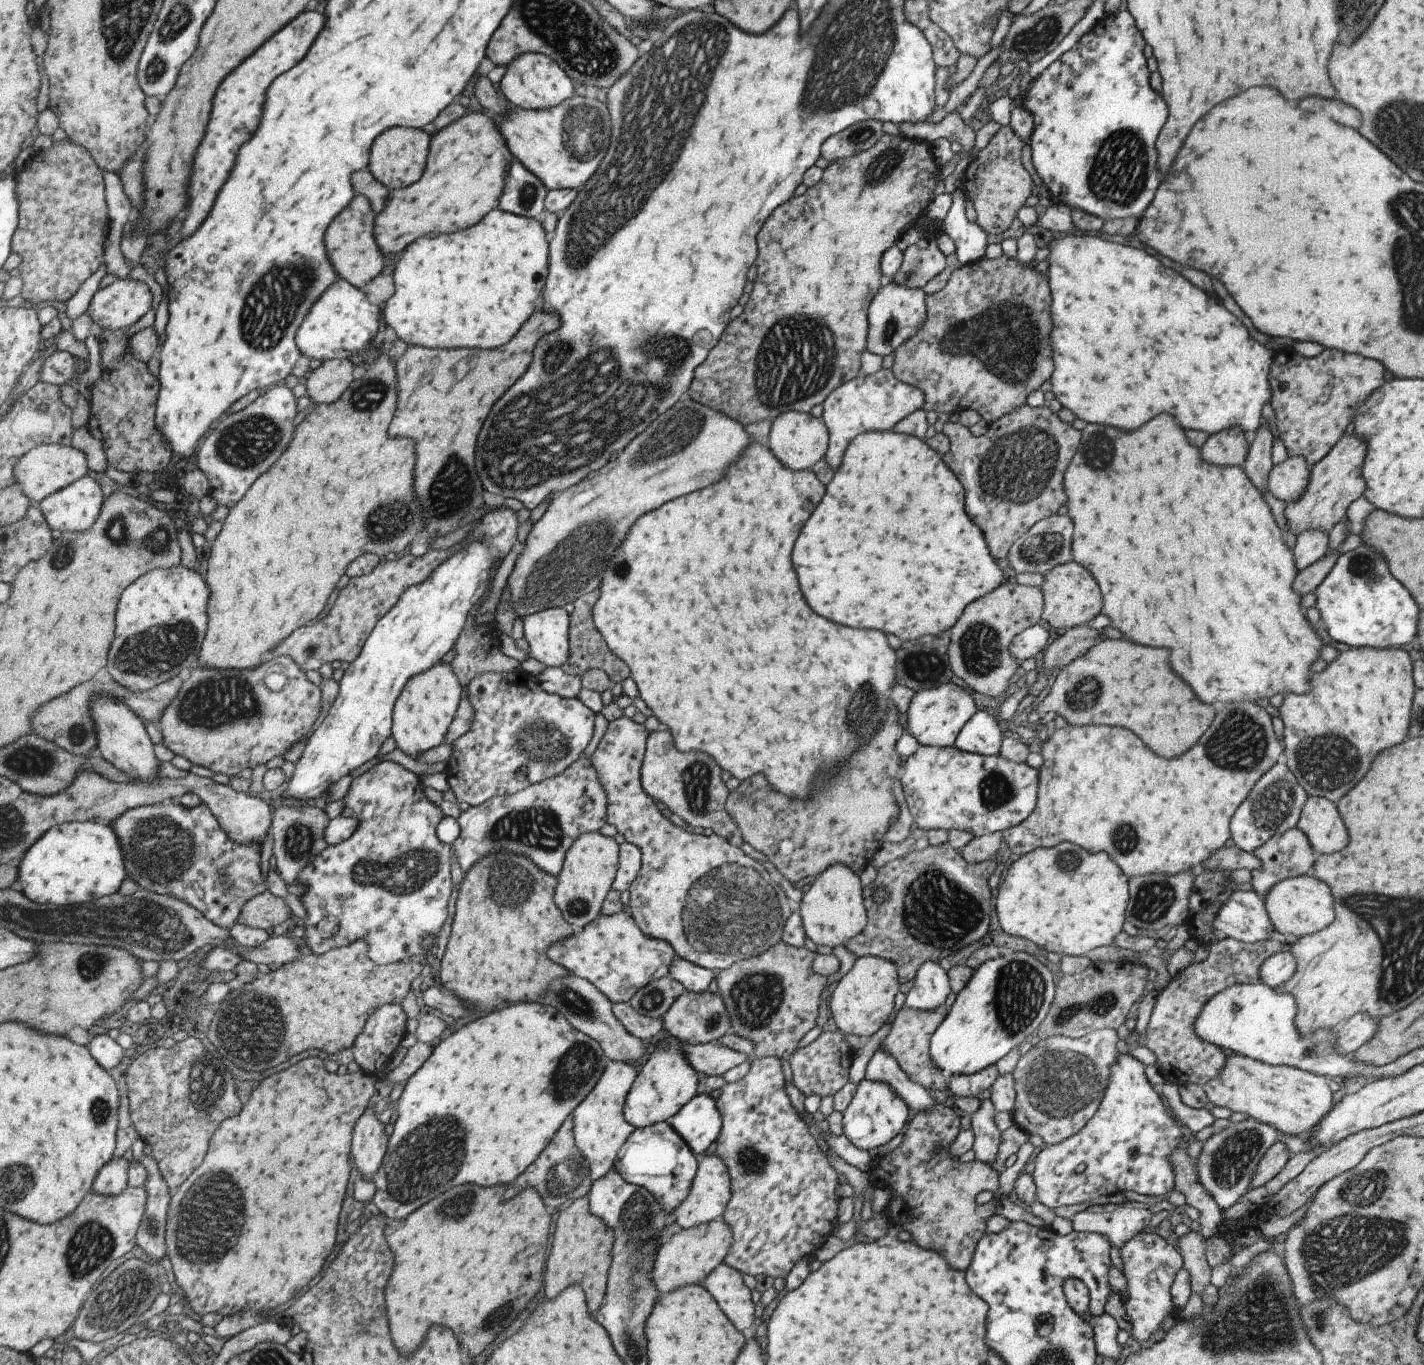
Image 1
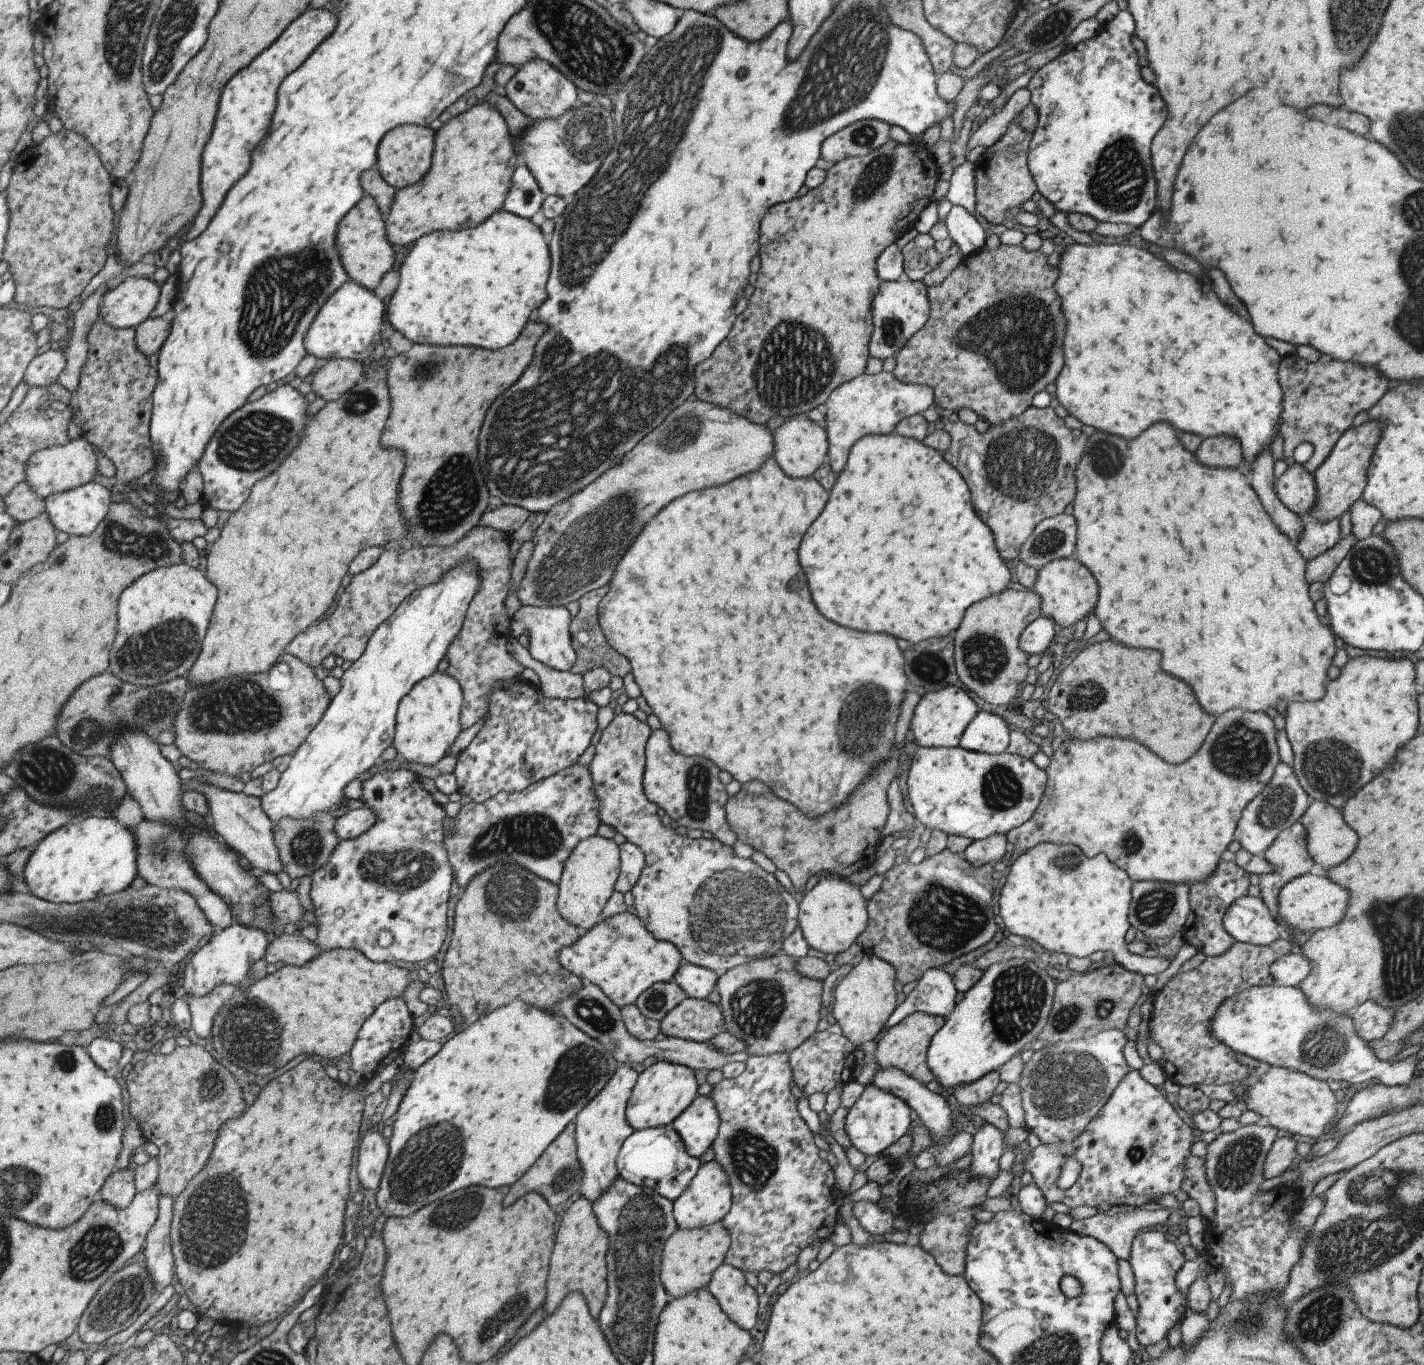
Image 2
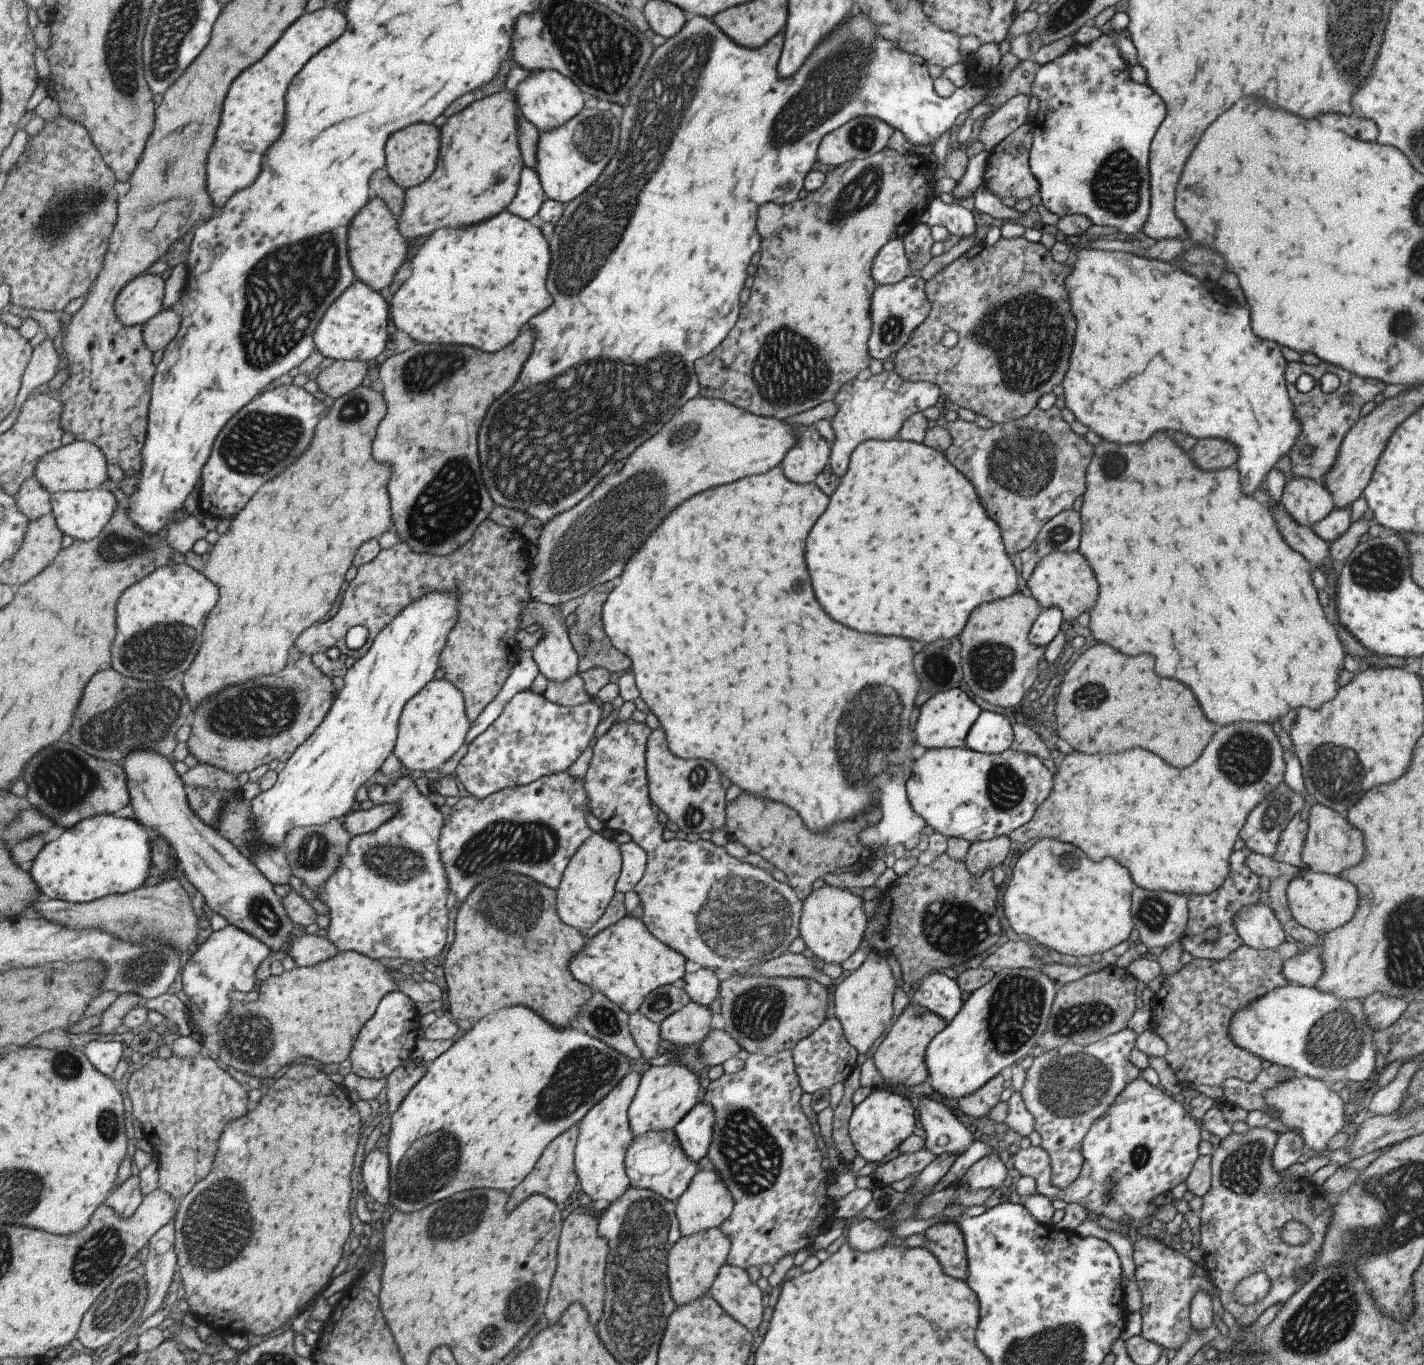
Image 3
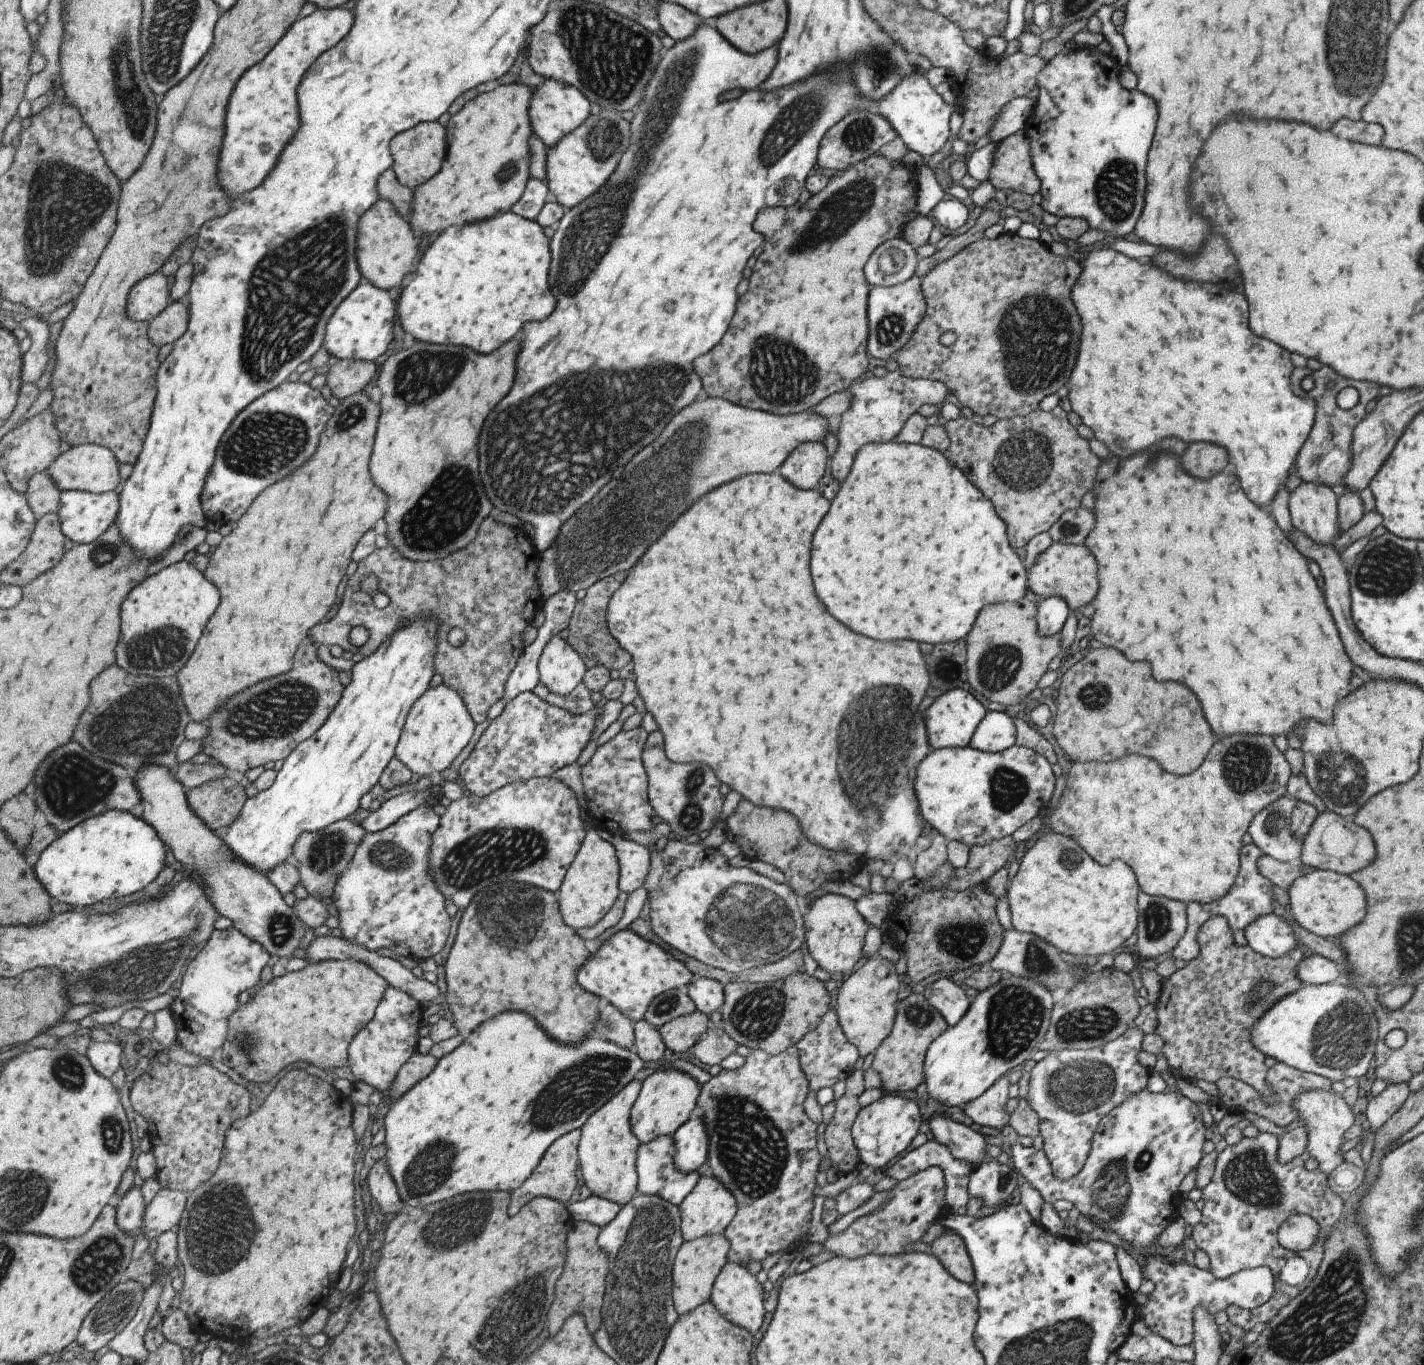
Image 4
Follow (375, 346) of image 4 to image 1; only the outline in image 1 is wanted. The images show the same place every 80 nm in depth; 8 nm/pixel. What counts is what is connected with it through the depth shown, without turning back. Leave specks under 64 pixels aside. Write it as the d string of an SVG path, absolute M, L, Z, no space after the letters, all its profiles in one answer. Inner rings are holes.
M340 277L307 313L306 320L298 330L297 344L301 352L311 360L329 361L343 359L345 352L357 352L356 361L371 348L371 340L379 332L381 310L371 302L368 294Z

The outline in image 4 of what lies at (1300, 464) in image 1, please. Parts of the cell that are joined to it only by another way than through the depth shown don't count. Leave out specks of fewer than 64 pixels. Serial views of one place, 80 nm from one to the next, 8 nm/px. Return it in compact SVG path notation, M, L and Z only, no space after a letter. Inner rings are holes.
M1300 481L1288 494L1287 510L1293 528L1314 543L1331 545L1341 534L1337 524L1338 492L1319 483Z

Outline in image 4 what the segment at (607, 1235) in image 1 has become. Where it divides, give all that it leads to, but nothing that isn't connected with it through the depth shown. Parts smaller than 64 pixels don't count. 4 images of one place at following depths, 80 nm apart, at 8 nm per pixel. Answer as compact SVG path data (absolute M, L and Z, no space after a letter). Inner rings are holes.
M568 1220L570 1229L564 1240L566 1251L562 1264L562 1273L559 1275L553 1289L553 1300L547 1310L547 1328L553 1336L561 1328L565 1319L573 1313L581 1313L587 1318L587 1328L591 1334L597 1330L601 1318L601 1305L608 1273L608 1258L596 1241L600 1228L589 1221Z

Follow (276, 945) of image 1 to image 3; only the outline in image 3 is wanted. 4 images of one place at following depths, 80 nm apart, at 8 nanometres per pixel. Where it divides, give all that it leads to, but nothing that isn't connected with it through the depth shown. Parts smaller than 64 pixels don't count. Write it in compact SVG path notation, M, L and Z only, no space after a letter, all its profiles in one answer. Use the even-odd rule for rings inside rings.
M303 934L295 937L284 954L290 956L299 967L310 967L329 960L340 950L327 937Z

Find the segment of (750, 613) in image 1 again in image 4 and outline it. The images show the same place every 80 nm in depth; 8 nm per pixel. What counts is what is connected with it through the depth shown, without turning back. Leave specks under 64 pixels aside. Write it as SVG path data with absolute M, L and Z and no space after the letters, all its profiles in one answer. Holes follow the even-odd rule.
M779 471L749 474L707 492L697 502L693 502L645 550L645 554L627 572L625 580L620 583L621 586L617 590L613 591L607 603L606 625L619 648L631 654L633 674L635 674L634 683L639 698L643 701L646 712L657 722L663 734L665 754L667 758L671 758L671 762L693 762L693 758L697 762L705 762L723 784L739 792L743 798L747 798L755 806L779 808L795 815L802 835L809 842L829 850L843 849L860 856L865 854L869 856L869 859L865 860L875 859L878 864L884 864L895 860L897 855L892 855L891 859L887 856L895 852L895 848L903 842L901 834L907 838L909 836L915 838L913 832L917 830L913 820L919 820L923 828L921 832L926 830L929 837L931 826L925 820L921 820L922 816L918 812L912 791L912 782L915 767L931 750L924 734L922 712L919 713L919 702L924 697L930 682L917 642L897 640L893 644L893 642L879 642L879 640L871 640L861 634L855 634L843 624L839 624L835 618L831 618L831 614L827 614L821 602L815 598L813 586L811 586L811 574L809 574L809 544L811 544L811 534L815 526L819 524L819 520L823 518L823 514L827 512L827 508L829 508L829 502L816 488L799 490L791 486ZM877 684L885 684L881 686L883 690L875 690L875 696L861 696L867 688L873 688Z

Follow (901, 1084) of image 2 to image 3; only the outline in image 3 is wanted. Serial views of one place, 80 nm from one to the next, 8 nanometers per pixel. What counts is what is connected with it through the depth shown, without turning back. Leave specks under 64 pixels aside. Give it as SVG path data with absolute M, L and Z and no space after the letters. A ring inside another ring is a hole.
M924 1095L917 1102L917 1124L925 1132L921 1150L928 1150L934 1155L951 1153L957 1157L962 1154L972 1143L973 1134L941 1102Z

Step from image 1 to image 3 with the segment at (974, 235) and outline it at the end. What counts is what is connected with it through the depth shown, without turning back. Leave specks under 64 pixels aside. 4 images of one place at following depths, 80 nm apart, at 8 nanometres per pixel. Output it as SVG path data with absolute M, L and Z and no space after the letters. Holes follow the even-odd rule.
M939 197L927 203L919 216L919 222L928 226L944 226L948 234L955 234L960 239L969 239L976 234L976 225L969 210L959 204L943 204Z

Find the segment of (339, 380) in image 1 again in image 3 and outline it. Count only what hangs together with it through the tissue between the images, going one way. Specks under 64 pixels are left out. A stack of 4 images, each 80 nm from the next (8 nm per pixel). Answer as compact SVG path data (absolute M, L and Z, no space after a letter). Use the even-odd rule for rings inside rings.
M334 360L315 379L319 390L325 395L338 399L358 389L369 372L366 361Z

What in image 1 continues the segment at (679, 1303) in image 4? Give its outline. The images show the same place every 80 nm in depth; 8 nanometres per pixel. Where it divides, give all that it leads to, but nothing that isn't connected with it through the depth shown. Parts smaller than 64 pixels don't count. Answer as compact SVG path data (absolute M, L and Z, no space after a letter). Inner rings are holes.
M721 1218L674 1233L654 1254L652 1271L650 1272L653 1286L657 1294L671 1292L683 1285L699 1285L702 1280L719 1264L729 1250L732 1232Z

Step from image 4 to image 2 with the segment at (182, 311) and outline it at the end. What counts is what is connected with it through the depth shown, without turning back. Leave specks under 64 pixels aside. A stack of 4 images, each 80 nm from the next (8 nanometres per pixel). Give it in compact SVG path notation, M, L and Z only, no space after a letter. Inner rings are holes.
M171 315L152 319L149 317L136 327L136 345L147 356L159 353L165 341L170 337Z

